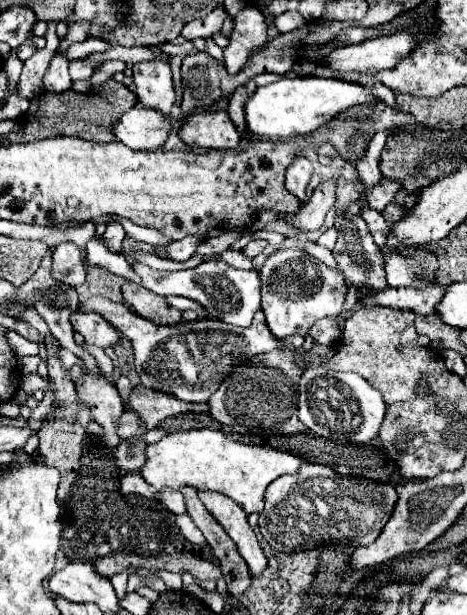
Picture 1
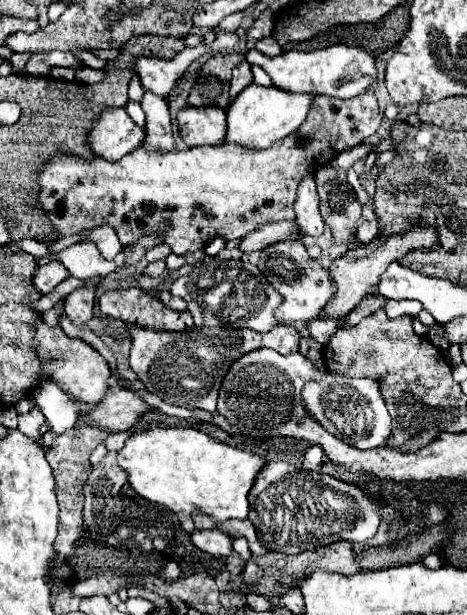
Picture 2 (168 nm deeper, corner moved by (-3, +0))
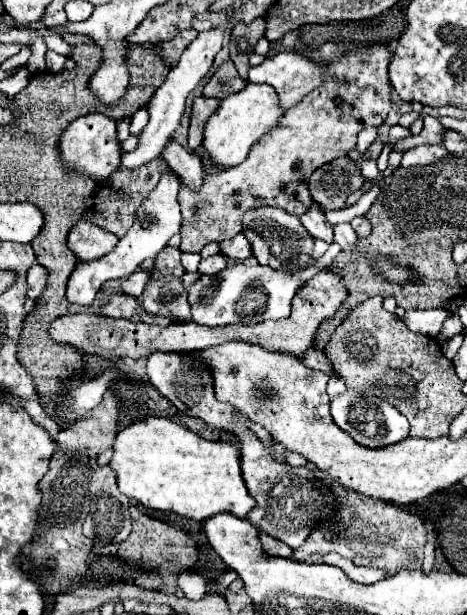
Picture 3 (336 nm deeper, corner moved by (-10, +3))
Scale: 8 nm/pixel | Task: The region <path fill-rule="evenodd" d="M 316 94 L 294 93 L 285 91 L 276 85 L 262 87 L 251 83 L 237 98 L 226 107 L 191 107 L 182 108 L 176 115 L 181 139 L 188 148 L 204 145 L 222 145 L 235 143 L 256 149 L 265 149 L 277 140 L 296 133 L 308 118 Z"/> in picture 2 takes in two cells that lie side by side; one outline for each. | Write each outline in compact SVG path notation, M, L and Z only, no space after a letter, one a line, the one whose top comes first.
M251 83L226 107L226 142L265 149L277 140L296 133L308 118L316 94L285 91L276 85L262 87Z
M206 106L182 108L176 115L181 139L188 148L226 142L226 109Z

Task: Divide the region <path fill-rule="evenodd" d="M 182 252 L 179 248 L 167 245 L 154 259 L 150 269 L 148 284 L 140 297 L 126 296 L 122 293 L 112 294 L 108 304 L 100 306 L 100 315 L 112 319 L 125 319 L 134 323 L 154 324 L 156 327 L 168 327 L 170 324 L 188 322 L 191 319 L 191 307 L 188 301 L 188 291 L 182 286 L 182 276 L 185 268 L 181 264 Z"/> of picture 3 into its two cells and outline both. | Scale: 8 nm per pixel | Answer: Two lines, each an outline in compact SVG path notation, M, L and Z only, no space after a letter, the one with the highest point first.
M167 245L162 249L159 255L154 259L154 266L150 269L148 284L144 291L137 297L137 302L142 310L152 316L164 316L172 320L172 323L178 324L188 322L191 319L191 307L188 301L188 291L182 286L182 276L185 274L185 268L181 264L182 252L179 248Z
M122 293L111 295L108 304L100 306L100 315L112 319L125 319L134 323L154 324L156 327L168 327L172 320L164 316L152 316L144 312L137 297L126 296Z

